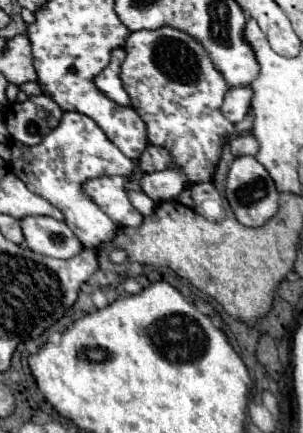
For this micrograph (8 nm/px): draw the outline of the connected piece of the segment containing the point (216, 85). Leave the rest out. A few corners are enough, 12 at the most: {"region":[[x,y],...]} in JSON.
{"region":[[180,29],[126,39],[122,83],[173,168],[156,201],[212,179],[230,87]]}

